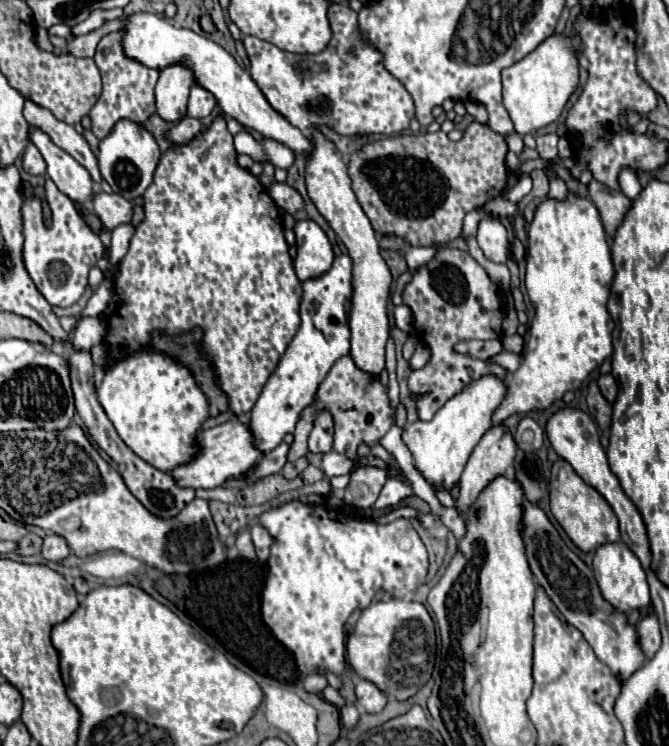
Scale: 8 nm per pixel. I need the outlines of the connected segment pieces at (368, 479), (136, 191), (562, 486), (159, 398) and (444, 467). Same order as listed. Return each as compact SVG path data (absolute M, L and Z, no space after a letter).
M366 464L352 474L344 500L356 508L370 508L376 502L386 480L388 478L384 468Z
M118 120L116 126L112 128L112 132L100 140L100 148L98 148L98 166L100 166L100 174L102 178L112 186L112 190L128 200L134 200L138 196L144 194L144 190L150 186L152 182L152 174L158 166L162 152L158 148L158 142L154 140L154 136L150 132L146 132L146 128L138 122L132 120Z
M558 460L552 466L552 478L550 478L550 510L552 510L554 518L560 522L560 526L564 528L564 532L570 536L570 540L582 552L596 552L604 544L620 542L620 528L618 528L618 518L616 518L614 510L564 460Z
M144 350L114 364L112 368L106 370L104 380L100 388L96 390L96 394L110 422L114 424L118 436L124 440L124 444L136 456L140 456L144 462L152 464L154 468L162 472L170 472L172 468L188 462L198 452L194 438L200 424L208 418L208 402L202 390L198 388L198 384L194 382L194 376L190 374L190 370L174 362L170 356L158 350Z
M492 376L480 378L480 382L472 382L472 386L466 386L464 394L458 394L456 398L448 400L430 422L416 420L414 424L404 428L402 440L414 456L414 466L432 488L450 492L456 486L474 446L488 432L492 410L496 410L504 394L506 382L500 382Z

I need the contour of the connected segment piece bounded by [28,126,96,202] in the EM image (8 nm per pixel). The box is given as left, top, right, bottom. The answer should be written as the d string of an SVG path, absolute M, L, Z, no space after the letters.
M36 126L28 130L30 142L40 150L46 162L46 176L58 186L62 194L66 194L74 202L90 200L96 186L82 164L78 164L68 152L58 148L46 132Z

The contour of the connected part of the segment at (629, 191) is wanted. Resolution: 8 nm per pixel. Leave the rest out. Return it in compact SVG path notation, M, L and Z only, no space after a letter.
M628 168L620 172L620 188L622 188L622 192L624 192L630 200L638 198L640 192L642 192L642 186L640 186L636 174L634 174L632 170L628 170Z

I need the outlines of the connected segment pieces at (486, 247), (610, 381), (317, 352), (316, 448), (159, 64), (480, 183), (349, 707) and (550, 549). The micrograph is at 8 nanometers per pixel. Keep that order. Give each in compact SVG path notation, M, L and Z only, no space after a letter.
M490 216L482 218L478 224L476 240L488 260L492 260L492 262L506 262L508 260L510 244L508 244L506 228L500 220L490 218Z
M612 374L600 376L600 378L598 378L598 386L600 386L602 396L612 404L612 402L616 400L616 396L618 396L618 384L616 384L616 380L612 378Z
M348 254L334 258L332 268L320 278L304 282L304 296L300 304L300 328L292 342L288 344L284 356L280 358L276 370L268 378L266 386L260 392L258 402L250 412L250 432L254 444L262 454L272 452L286 434L292 434L300 414L314 402L320 382L326 378L330 368L342 356L350 354L350 280L352 280L352 260Z
M320 410L314 418L314 428L308 438L310 452L328 452L332 450L332 436L334 436L334 420L328 410Z
M138 12L138 14L126 16L126 24L124 24L122 32L124 32L122 48L124 48L126 58L136 60L142 66L156 68L156 70L164 70L172 64L186 66L188 70L192 70L198 84L216 98L218 106L222 108L222 112L226 116L238 120L246 128L254 128L256 132L260 132L266 138L286 144L288 148L292 148L298 154L310 152L310 148L312 148L310 138L306 138L284 116L280 116L278 112L272 110L272 106L268 104L268 100L264 98L264 94L260 92L256 82L252 80L250 72L240 68L238 62L220 44L216 44L210 38L204 38L188 28L176 28L170 20L166 20L158 14L148 14L148 12Z
M472 122L460 142L452 142L442 130L434 134L402 134L388 136L366 144L362 150L350 156L350 178L362 210L370 218L376 234L396 234L402 236L410 246L434 246L448 244L460 238L462 220L470 210L482 208L492 198L502 196L506 188L506 152L508 146L504 136Z
M346 704L344 708L340 708L340 718L342 718L342 726L346 730L354 730L356 724L358 724L360 714L358 714L358 710L356 710L354 704Z
M528 500L522 502L522 518L520 518L520 534L526 548L526 558L530 570L544 588L546 596L554 602L560 614L566 618L570 626L582 632L584 640L594 648L594 654L610 666L610 670L626 682L642 664L644 654L640 646L636 646L636 632L626 624L626 614L614 612L608 602L604 602L598 584L594 580L592 570L564 544L554 524L548 520L544 510Z

